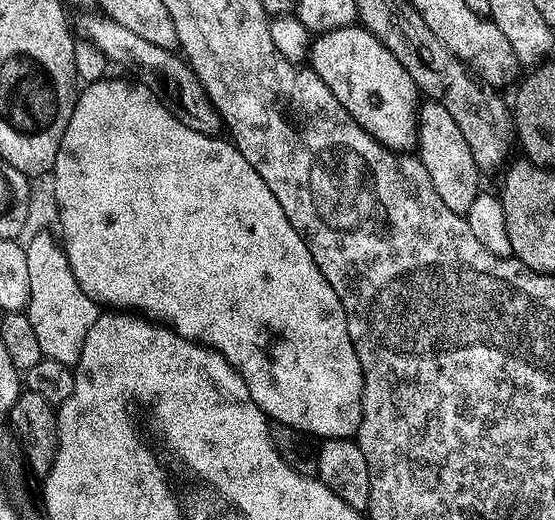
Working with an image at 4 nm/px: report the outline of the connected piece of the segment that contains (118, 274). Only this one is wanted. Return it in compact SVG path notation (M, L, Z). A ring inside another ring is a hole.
M129 78L124 79L97 80L80 89L77 105L71 114L71 122L67 122L67 130L63 134L63 142L51 173L53 196L61 211L59 236L83 294L97 301L98 305L113 310L136 310L146 317L156 318L183 338L195 340L218 352L229 365L236 368L243 382L247 382L249 398L255 402L255 406L259 406L259 410L265 412L270 421L291 426L310 438L348 440L356 437L361 424L363 370L359 366L351 334L347 334L347 314L343 310L343 302L339 302L339 294L331 290L331 282L327 282L319 266L315 266L311 250L307 250L295 226L287 222L283 206L279 206L275 194L267 190L267 182L255 174L251 162L247 162L247 158L243 158L243 154L239 154L237 147L228 139L199 134L199 130L183 126L173 109L152 88Z

